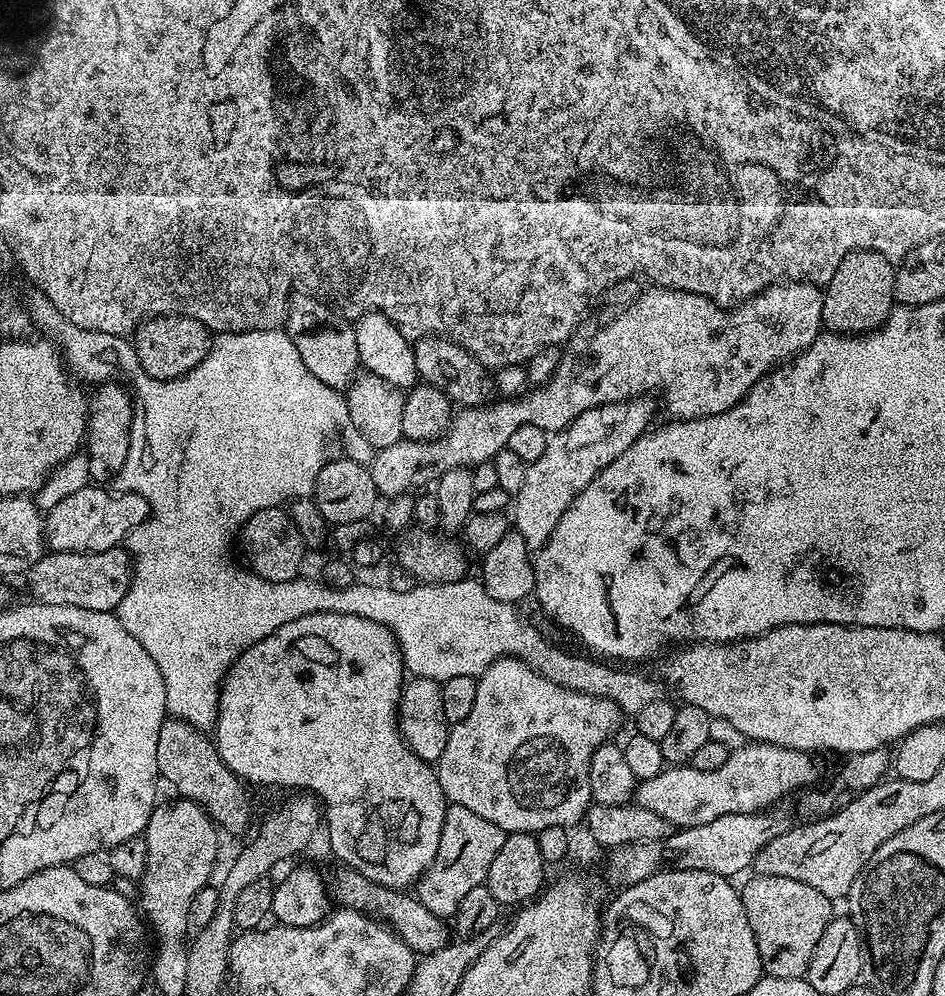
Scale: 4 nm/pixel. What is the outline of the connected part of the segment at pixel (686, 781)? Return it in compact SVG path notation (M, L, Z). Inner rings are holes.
M745 742L731 749L729 757L718 770L696 770L691 766L668 766L654 774L654 778L639 781L634 793L635 803L646 810L654 810L676 828L702 826L726 814L750 814L776 806L783 796L799 788L808 790L819 778L817 757L810 752L790 750L759 742Z

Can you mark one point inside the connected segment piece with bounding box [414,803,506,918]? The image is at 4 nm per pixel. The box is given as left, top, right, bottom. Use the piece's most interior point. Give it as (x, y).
(468, 844)

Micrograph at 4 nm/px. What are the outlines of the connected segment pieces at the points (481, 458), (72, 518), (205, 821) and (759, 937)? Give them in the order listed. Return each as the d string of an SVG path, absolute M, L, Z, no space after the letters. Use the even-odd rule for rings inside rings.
M803 282L771 284L763 292L735 306L721 306L705 296L679 292L673 288L648 286L629 308L622 309L597 336L589 340L577 339L571 345L573 348L561 358L556 373L541 388L533 387L515 398L497 399L478 408L457 411L448 425L448 431L433 441L402 439L394 442L394 446L379 449L370 465L376 491L384 498L403 496L427 480L428 483L435 481L437 476L451 468L495 461L495 456L507 449L510 434L514 434L518 426L529 424L549 434L560 432L575 416L586 410L630 400L634 396L660 392L663 411L665 408L672 420L697 420L728 412L742 402L742 398L763 376L805 352L821 335L823 301L823 291L817 285Z
M87 486L46 512L44 542L54 552L101 552L119 548L142 522L148 519L150 509L142 494L112 490L104 486Z
M168 804L153 810L142 833L146 842L146 870L139 885L138 904L150 928L152 923L157 938L164 944L176 944L189 935L190 902L198 890L209 887L208 879L216 864L216 836L212 828L213 821L207 815L200 814L197 820L192 816L176 816L175 806Z
M749 875L744 885L739 885L740 901L746 918L750 918L750 930L758 942L758 954L762 958L765 973L774 978L798 980L808 975L818 938L822 930L834 919L833 901L826 894L794 882L794 878Z

